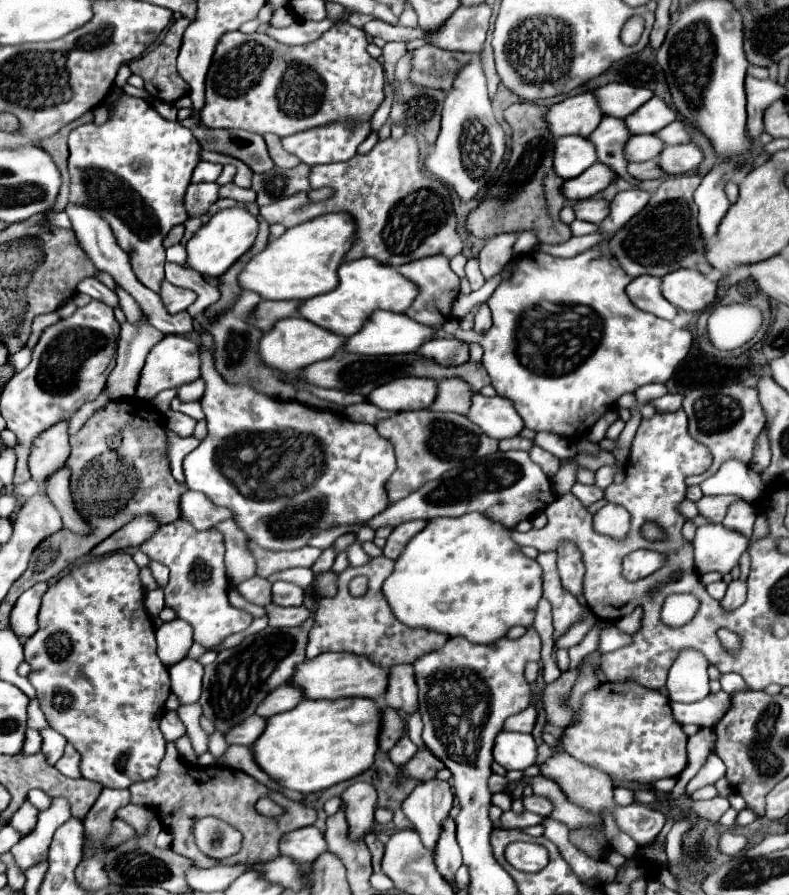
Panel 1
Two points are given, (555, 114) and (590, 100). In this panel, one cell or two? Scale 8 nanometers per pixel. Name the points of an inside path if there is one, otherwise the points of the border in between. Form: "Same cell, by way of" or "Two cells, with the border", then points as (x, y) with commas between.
Same cell, by way of (585, 105)

